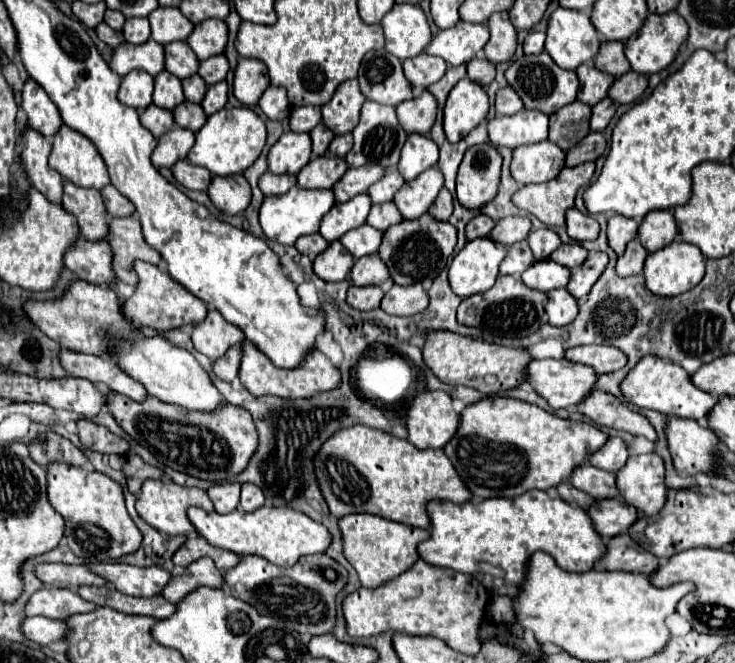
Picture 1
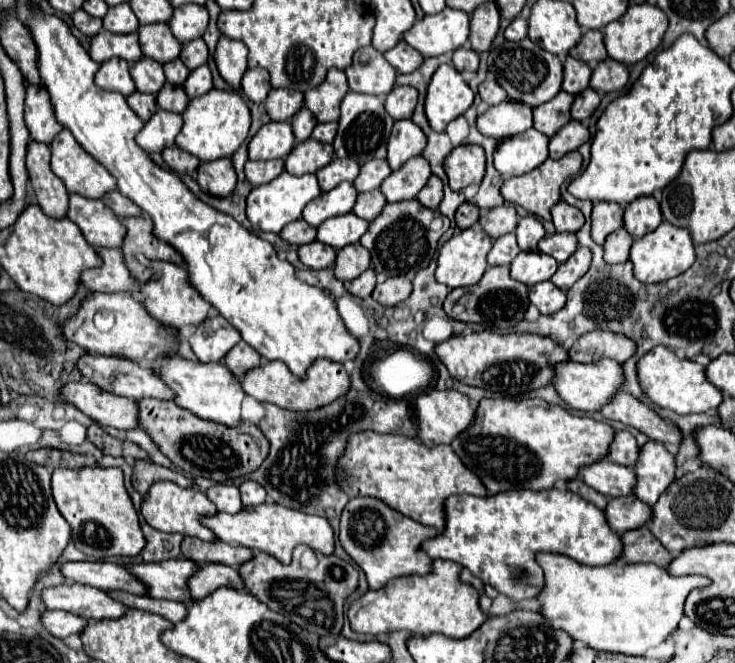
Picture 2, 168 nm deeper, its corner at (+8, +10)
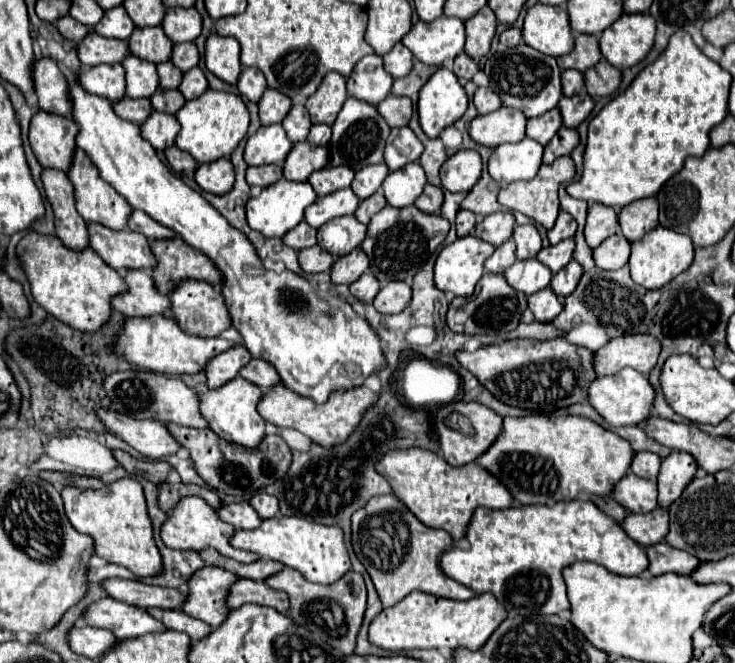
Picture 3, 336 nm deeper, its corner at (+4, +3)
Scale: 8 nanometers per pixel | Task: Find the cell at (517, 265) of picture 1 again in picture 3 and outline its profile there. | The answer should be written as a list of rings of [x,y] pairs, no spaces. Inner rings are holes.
[[[508,240],[508,242],[504,242],[504,244],[500,244],[496,250],[494,250],[494,254],[486,260],[486,270],[488,272],[498,272],[498,274],[502,274],[506,268],[510,268],[510,264],[514,264],[516,262],[516,256],[514,256],[514,242],[512,240]]]

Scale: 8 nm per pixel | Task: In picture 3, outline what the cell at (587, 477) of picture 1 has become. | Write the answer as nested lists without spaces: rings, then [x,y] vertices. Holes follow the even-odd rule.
[[[628,472],[612,492],[612,498],[634,514],[652,512],[658,506],[658,488],[652,480],[642,480]]]

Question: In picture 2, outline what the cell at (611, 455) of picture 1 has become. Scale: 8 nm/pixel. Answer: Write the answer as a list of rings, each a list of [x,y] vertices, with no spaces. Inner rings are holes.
[[[616,431],[612,443],[610,443],[610,449],[608,449],[608,455],[606,455],[610,461],[618,463],[618,465],[626,465],[626,467],[632,467],[636,457],[638,457],[638,445],[636,445],[636,439],[628,433],[628,431]]]

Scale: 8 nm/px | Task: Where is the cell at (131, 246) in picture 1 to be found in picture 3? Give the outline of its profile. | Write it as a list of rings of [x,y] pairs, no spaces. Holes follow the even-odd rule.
[[[174,236],[172,240],[154,240],[152,252],[158,260],[152,278],[162,294],[170,294],[182,280],[204,280],[222,286],[222,276],[214,262],[200,250],[182,242],[180,236]]]

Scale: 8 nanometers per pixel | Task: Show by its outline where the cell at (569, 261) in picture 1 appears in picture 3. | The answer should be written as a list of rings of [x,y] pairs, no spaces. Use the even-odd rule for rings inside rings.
[[[568,238],[568,240],[562,240],[560,244],[556,246],[548,246],[548,248],[542,248],[538,252],[538,260],[548,266],[552,270],[552,274],[556,274],[558,270],[562,270],[570,260],[572,260],[572,252],[574,252],[574,240]]]

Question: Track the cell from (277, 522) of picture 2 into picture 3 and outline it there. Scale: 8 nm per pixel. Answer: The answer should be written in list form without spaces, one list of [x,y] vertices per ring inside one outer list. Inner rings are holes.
[[[274,516],[264,520],[256,530],[238,530],[232,538],[234,548],[256,552],[260,558],[282,562],[306,576],[306,580],[316,584],[334,584],[350,568],[350,554],[344,544],[344,534],[338,526],[322,526],[294,516]]]

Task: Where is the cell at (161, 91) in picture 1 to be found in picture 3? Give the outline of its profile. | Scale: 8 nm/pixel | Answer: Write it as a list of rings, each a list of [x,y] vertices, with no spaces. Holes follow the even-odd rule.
[[[126,56],[120,62],[126,70],[126,96],[130,98],[150,98],[158,88],[156,64],[146,62],[136,56]]]

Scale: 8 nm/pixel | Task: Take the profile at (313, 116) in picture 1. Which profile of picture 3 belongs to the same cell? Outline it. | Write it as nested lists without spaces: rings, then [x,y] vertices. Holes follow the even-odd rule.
[[[266,88],[266,92],[262,94],[260,102],[258,102],[258,114],[260,114],[260,124],[262,126],[270,126],[280,122],[286,112],[290,110],[292,100],[288,96],[282,96],[282,92],[274,90],[274,88]]]

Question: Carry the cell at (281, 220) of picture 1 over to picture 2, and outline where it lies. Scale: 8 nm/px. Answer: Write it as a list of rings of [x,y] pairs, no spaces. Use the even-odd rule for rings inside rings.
[[[282,173],[280,177],[276,177],[274,181],[254,187],[248,195],[246,201],[246,215],[250,219],[250,223],[262,231],[270,231],[270,233],[280,233],[284,229],[284,225],[296,221],[302,217],[302,209],[316,197],[320,197],[320,185],[316,181],[316,175],[290,175],[290,173]]]

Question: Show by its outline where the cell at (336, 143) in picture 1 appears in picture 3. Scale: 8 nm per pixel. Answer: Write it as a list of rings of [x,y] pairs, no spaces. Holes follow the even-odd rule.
[[[316,124],[316,126],[310,128],[308,142],[310,142],[310,144],[318,144],[318,146],[326,146],[326,144],[330,142],[330,136],[332,136],[330,126],[326,126],[326,124]]]

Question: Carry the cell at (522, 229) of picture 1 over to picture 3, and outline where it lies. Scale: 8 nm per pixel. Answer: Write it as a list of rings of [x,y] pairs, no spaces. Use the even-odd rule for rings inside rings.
[[[494,212],[486,218],[482,218],[476,224],[476,236],[490,242],[492,246],[500,246],[502,242],[512,238],[514,230],[514,214],[512,212]]]

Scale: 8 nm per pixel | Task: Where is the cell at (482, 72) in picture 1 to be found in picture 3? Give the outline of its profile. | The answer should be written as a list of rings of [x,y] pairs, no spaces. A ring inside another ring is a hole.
[[[458,54],[454,60],[454,74],[464,80],[472,80],[472,76],[478,72],[476,62],[468,54]]]

